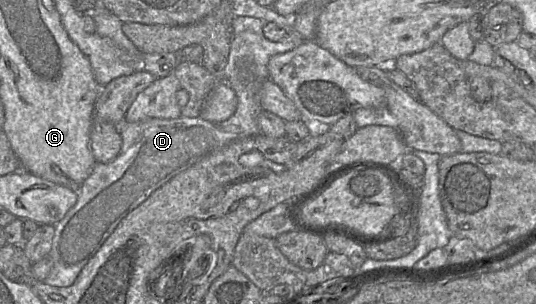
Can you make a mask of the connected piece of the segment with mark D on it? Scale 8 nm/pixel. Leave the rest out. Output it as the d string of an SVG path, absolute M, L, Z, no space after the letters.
M235 17L232 21L233 39L228 62L225 68L225 83L235 92L237 107L235 113L226 121L212 123L201 117L176 119L152 118L141 122L128 123L124 120L118 125L122 138L122 148L118 156L110 163L96 163L90 176L82 184L75 205L57 222L52 238L49 256L53 261L50 274L43 281L55 287L68 287L74 283L83 267L96 254L107 238L113 233L120 221L132 210L143 203L155 190L162 187L173 177L195 165L217 149L238 139L260 134L258 116L262 111L259 102L261 84L269 78L268 62L279 54L292 51L305 42L303 37L293 28L292 19L286 20L284 27L287 36L280 42L272 42L263 34L265 22L254 17Z

